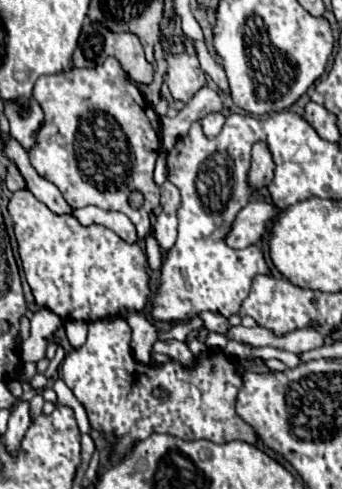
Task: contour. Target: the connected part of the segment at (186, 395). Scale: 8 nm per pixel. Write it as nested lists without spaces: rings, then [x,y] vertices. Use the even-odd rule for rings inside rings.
[[[121,317],[113,319],[101,319],[89,323],[89,335],[83,347],[73,349],[65,355],[61,365],[61,379],[67,383],[67,387],[73,391],[73,395],[83,403],[87,409],[91,427],[105,433],[115,433],[119,437],[119,443],[115,445],[115,455],[123,457],[131,443],[141,441],[149,437],[151,433],[169,433],[181,439],[209,439],[213,443],[227,443],[227,441],[247,441],[255,443],[257,435],[255,431],[235,413],[235,397],[241,389],[241,377],[235,371],[233,359],[227,359],[223,351],[211,349],[197,357],[193,367],[183,367],[179,361],[171,361],[165,365],[143,365],[133,359],[131,351],[132,331],[129,325]],[[153,387],[163,387],[169,397],[155,399],[151,395]]]

